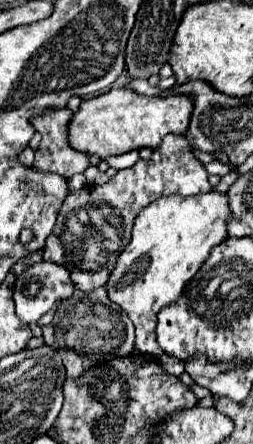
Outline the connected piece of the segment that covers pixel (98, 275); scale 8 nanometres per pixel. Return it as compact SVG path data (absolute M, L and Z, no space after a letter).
M169 134L161 140L161 144L153 150L149 160L139 160L137 164L133 164L127 170L119 170L107 184L103 186L83 186L81 190L73 190L69 192L69 196L65 198L59 214L57 214L57 222L53 232L47 236L45 248L43 248L43 260L51 260L57 262L61 266L65 266L69 270L71 282L75 284L77 290L93 290L99 286L105 286L107 278L109 278L109 270L113 270L113 262L117 262L117 254L129 244L131 238L131 226L135 216L149 206L153 200L161 198L161 196L195 196L195 194L203 194L211 190L211 184L207 180L207 172L203 168L203 164L191 154L191 144L185 136L177 136L177 134Z

